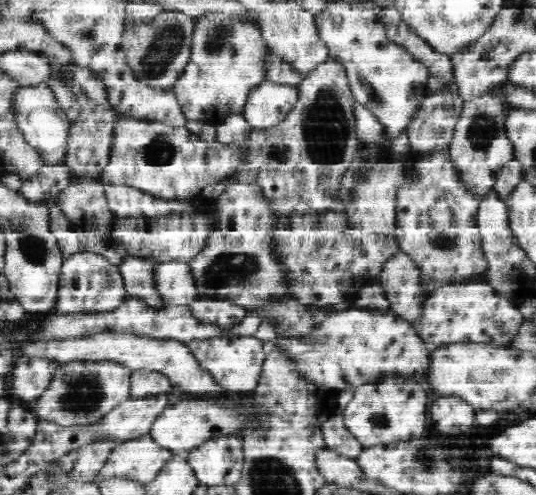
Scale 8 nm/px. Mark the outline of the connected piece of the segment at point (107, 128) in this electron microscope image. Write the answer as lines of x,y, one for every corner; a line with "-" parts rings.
73,70
70,73
50,74
45,85
52,91
56,102
66,113
70,123
68,150
65,156
65,163
72,167
77,174
85,176
98,176
100,178
103,168
108,164
112,154
114,131
116,123
120,119
121,112
109,102
100,104
97,100
92,100
84,89
78,85
78,80
74,80

